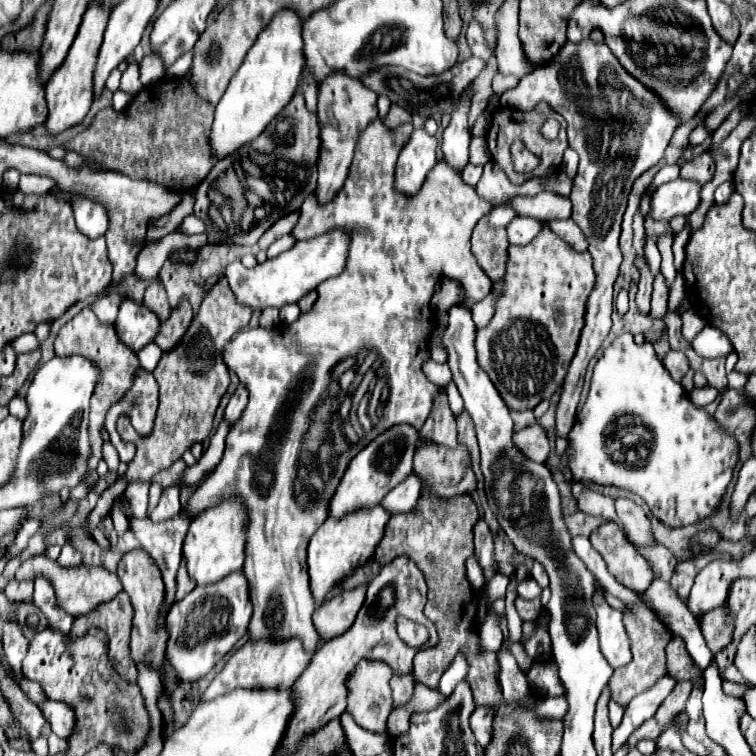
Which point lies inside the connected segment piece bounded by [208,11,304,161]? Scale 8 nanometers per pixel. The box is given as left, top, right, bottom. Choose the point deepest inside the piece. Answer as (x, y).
(266, 81)

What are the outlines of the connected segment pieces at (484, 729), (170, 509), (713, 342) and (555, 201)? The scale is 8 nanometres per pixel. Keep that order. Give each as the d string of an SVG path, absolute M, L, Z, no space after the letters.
M476 707L470 717L470 729L474 731L474 735L482 747L488 747L488 743L492 741L494 715L496 715L496 711L492 707Z
M166 487L166 489L162 491L160 503L158 503L158 507L154 509L154 513L150 515L150 519L152 519L154 523L158 523L158 521L164 521L164 519L170 519L170 517L178 515L180 509L182 509L178 495L180 495L180 489L178 489L178 487Z
M706 325L706 329L692 343L694 343L694 349L700 353L700 357L708 357L708 359L724 357L732 351L728 337L722 331L712 329L712 325Z
M542 191L540 195L534 195L534 197L516 197L516 199L510 199L506 205L512 207L520 217L528 215L528 217L538 217L546 221L568 219L572 211L570 199L556 195L552 191Z

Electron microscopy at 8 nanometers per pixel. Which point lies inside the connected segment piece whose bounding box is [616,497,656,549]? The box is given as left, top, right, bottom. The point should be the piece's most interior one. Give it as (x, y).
(633, 518)

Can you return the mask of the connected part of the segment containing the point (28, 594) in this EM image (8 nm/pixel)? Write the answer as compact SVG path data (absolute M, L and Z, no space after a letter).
M12 579L6 589L4 589L4 595L10 603L14 605L22 605L22 603L28 603L32 605L32 595L34 595L34 583L32 581L16 581Z

